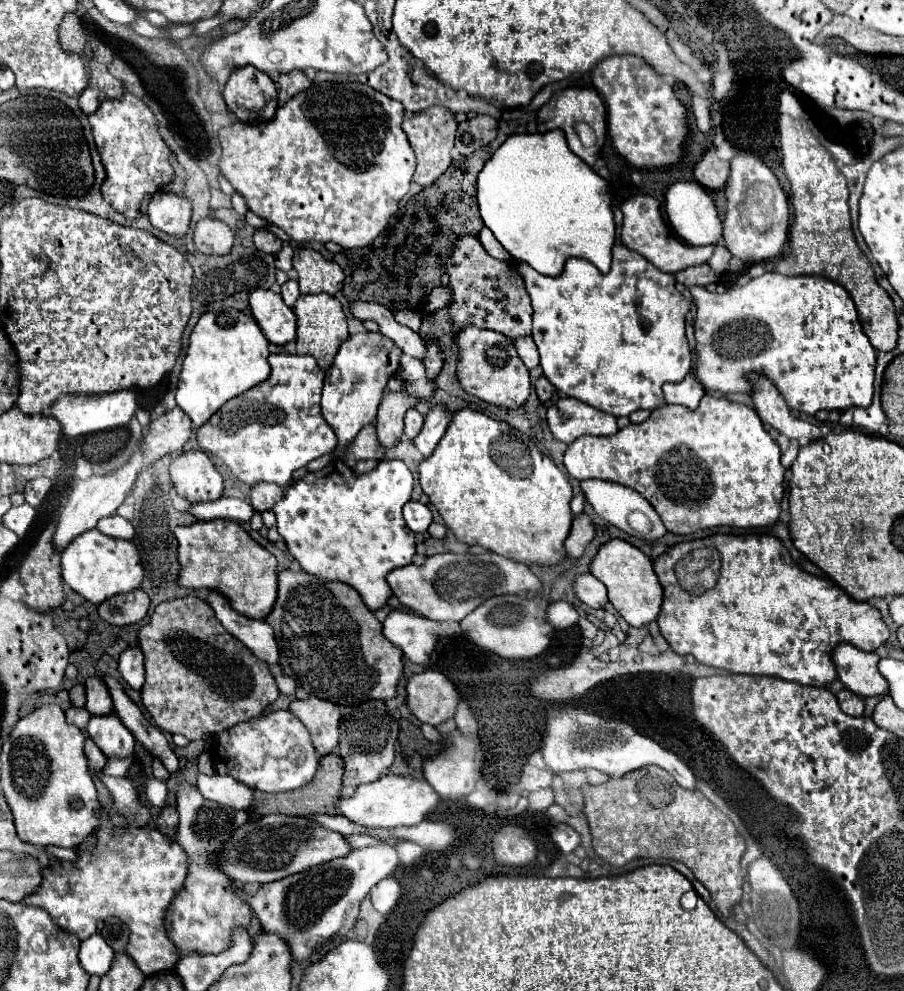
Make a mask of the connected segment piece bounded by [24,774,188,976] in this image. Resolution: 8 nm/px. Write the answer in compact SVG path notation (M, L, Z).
M100 774L100 780L106 784L106 788L112 792L116 800L116 808L128 818L128 828L120 834L112 834L112 826L108 822L106 810L102 810L100 826L78 846L78 862L58 862L52 868L44 870L44 882L40 884L40 890L30 894L24 904L40 906L44 908L50 918L66 932L74 932L80 940L86 940L96 932L96 922L104 920L108 916L116 916L122 922L128 924L130 937L125 953L136 962L136 966L146 974L158 974L172 970L176 962L180 960L180 952L174 946L174 942L168 938L164 928L164 916L168 912L168 904L178 896L182 890L182 884L188 876L188 860L184 848L180 848L176 842L170 842L166 836L162 836L158 830L144 828L144 824L150 820L150 810L140 804L140 794L132 786L128 778L112 778Z

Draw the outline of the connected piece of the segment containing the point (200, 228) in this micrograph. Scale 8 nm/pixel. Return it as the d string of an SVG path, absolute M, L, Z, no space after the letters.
M206 216L194 228L194 244L202 254L226 254L234 242L234 232L218 218Z

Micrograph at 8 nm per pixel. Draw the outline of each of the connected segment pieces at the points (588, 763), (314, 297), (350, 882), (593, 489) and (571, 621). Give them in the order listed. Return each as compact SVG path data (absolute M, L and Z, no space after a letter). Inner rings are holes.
M564 708L558 716L548 718L548 732L542 740L542 756L552 772L596 768L608 776L624 776L636 768L656 764L670 772L682 788L696 790L696 778L692 770L676 754L664 750L654 740L638 734L626 722L600 718L582 708Z
M306 294L298 298L294 314L298 316L296 354L310 354L316 358L322 370L328 370L340 344L348 338L348 322L342 312L342 304L330 294Z
M380 842L376 846L352 850L352 854L344 858L336 858L306 872L292 874L290 878L262 884L248 902L258 914L262 928L280 934L290 944L294 960L306 960L314 948L344 936L356 924L358 906L368 896L368 890L390 876L396 866L396 848Z
M586 480L586 482L582 482L582 490L586 492L586 498L592 504L592 508L596 510L596 514L602 516L612 526L616 526L632 536L646 538L646 540L658 540L666 534L666 528L660 522L654 508L648 504L648 500L644 496L640 496L632 488L626 488L616 482ZM632 510L642 510L648 516L648 520L652 522L652 530L648 534L640 534L628 526L628 514Z
M552 602L548 606L548 620L556 630L566 630L578 622L578 612L568 602Z

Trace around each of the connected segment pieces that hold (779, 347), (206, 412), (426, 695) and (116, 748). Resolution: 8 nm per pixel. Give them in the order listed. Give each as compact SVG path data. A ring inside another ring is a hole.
M766 272L760 278L750 280L746 286L734 286L732 290L724 292L724 294L716 294L716 292L708 292L702 286L692 286L690 294L694 298L696 304L696 342L698 342L698 362L696 362L696 374L698 380L702 382L702 386L708 392L720 392L720 394L730 394L730 392L744 392L750 394L750 382L746 380L748 372L760 372L764 376L768 376L776 388L782 392L784 400L788 402L790 410L794 414L816 414L818 410L846 410L852 406L860 406L860 408L868 408L872 402L872 394L874 394L874 368L876 368L876 350L872 348L872 344L868 342L862 324L858 320L858 312L854 308L854 302L850 298L850 294L836 282L830 282L824 276L784 276L784 274L776 274L776 272Z
M234 308L206 312L190 334L188 356L184 358L176 392L178 406L190 416L196 428L202 426L230 398L240 396L270 376L268 356L268 340L252 316Z
M424 670L406 682L406 704L424 724L440 726L456 712L460 696L454 684L438 670Z
M116 714L92 716L86 732L108 758L128 758L134 754L134 736Z

